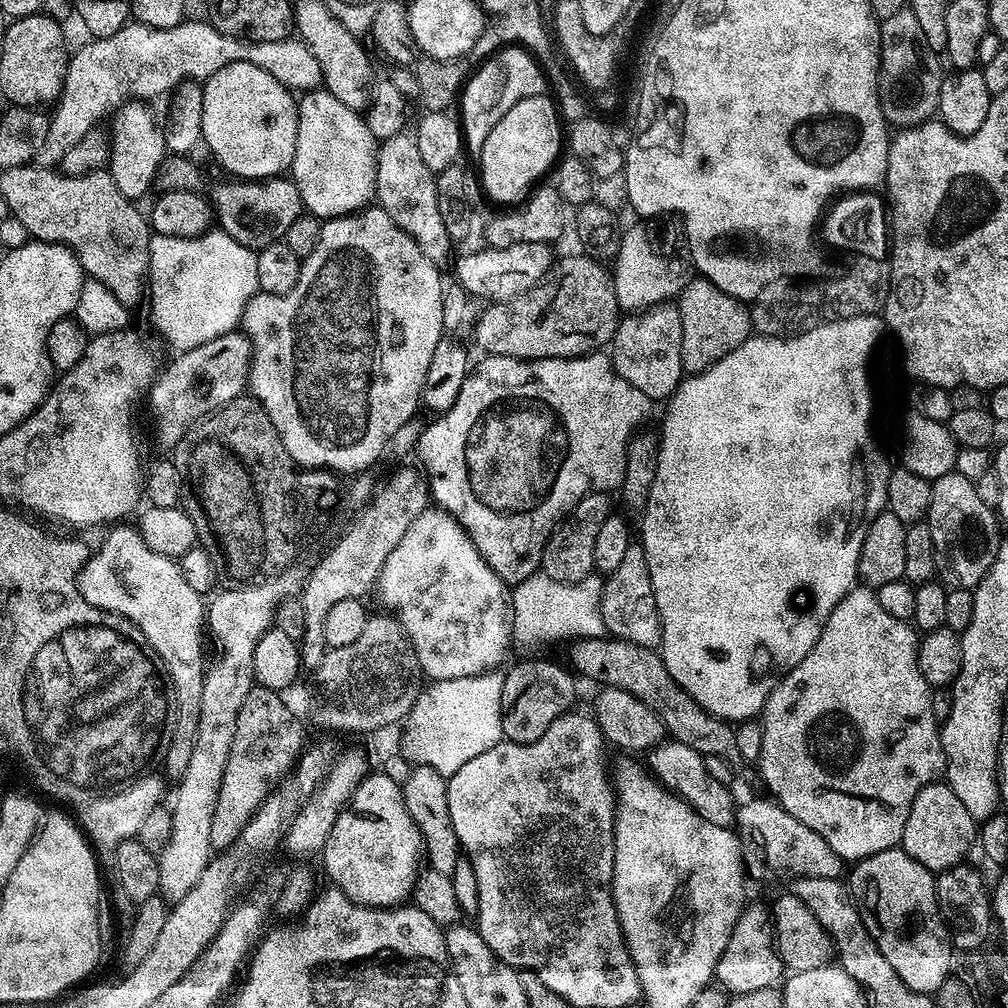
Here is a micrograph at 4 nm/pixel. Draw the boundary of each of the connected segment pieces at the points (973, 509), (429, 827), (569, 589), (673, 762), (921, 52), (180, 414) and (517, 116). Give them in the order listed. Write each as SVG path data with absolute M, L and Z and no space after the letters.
M955 470L932 481L926 523L934 542L937 569L945 572L957 588L977 588L990 566L994 566L994 554L998 554L1002 529L994 509L978 498L974 481L962 478L962 474Z
M418 764L407 769L408 777L402 780L406 810L420 831L422 852L427 867L438 870L438 874L452 877L457 859L462 855L460 843L454 834L454 822L450 822L450 802L448 801L448 782L445 776L438 774L434 766Z
M543 572L524 579L512 592L513 645L536 650L564 640L601 639L607 631L601 614L602 592L603 579L596 574L574 584L555 582Z
M663 742L647 753L646 764L665 787L682 797L698 814L702 814L706 822L723 828L732 828L736 824L738 800L732 797L733 789L711 776L710 770L706 770L704 757L698 754L698 750L690 750L690 746L675 742Z
M905 6L902 10L898 10L898 14L879 21L879 26L880 74L878 77L878 91L884 120L896 130L925 124L927 120L931 120L937 115L938 94L944 90L946 72L945 69L940 69L941 57L934 50L930 50L930 46L926 46L926 37L922 35L918 18L914 18L911 8Z
M237 330L222 334L189 352L181 352L175 358L177 360L161 376L159 373L155 377L154 383L146 392L148 404L152 407L152 416L156 419L156 440L165 450L175 448L177 442L188 433L188 429L196 427L205 416L211 416L222 406L240 397L248 380L251 348L247 336L243 331Z
M545 94L543 96L535 96L534 98L522 98L522 102L517 102L499 120L498 126L494 126L494 130L490 130L490 134L486 137L486 146L482 146L482 150L480 151L478 157L478 163L480 163L478 179L482 185L483 195L487 199L492 199L496 204L504 204L500 206L512 206L517 202L523 201L531 193L537 181L541 179L539 176L548 167L551 169L561 155L560 144L562 148L562 132L560 136L560 124L562 125L562 117L558 111L557 102L551 95Z

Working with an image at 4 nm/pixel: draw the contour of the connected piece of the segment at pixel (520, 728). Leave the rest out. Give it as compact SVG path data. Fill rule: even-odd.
M524 660L504 672L500 707L504 740L512 740L516 744L534 742L546 734L550 722L575 705L572 703L576 700L576 684L572 681L573 673L565 668L559 668L548 660Z

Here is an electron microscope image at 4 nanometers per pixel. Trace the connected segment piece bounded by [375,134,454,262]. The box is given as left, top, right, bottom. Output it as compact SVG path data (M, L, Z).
M401 134L379 145L376 154L375 199L428 260L441 262L451 254L454 242L446 234L446 222L442 222L442 214L438 211L436 173L426 166L426 162L422 162L415 135Z

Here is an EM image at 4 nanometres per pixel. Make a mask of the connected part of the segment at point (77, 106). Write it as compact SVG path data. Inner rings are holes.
M184 20L178 26L170 28L152 28L146 24L129 22L108 37L97 37L87 41L84 48L69 57L63 90L53 109L54 114L51 113L49 117L46 139L38 148L32 163L33 167L51 169L57 167L66 153L80 144L88 132L95 129L96 121L104 115L107 117L125 100L132 97L147 100L146 98L167 95L185 80L193 79L202 82L234 61L250 61L252 65L262 66L268 73L273 74L278 82L282 82L289 91L296 94L319 89L322 84L319 55L299 38L254 43L235 36L224 35L204 20L201 22Z

